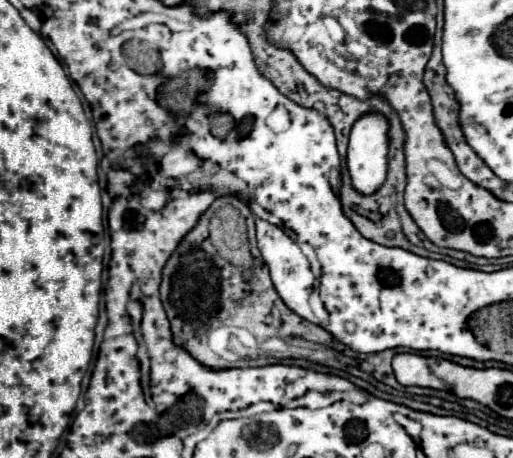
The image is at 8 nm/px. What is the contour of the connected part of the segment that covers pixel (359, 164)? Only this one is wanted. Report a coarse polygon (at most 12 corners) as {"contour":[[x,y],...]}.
{"contour":[[360,114],[348,142],[354,188],[376,192],[386,178],[384,114]]}

